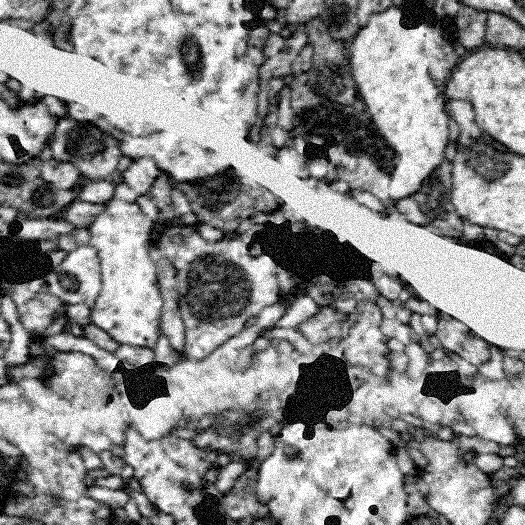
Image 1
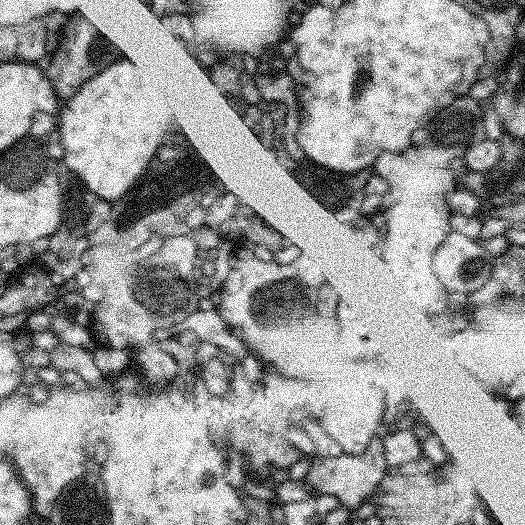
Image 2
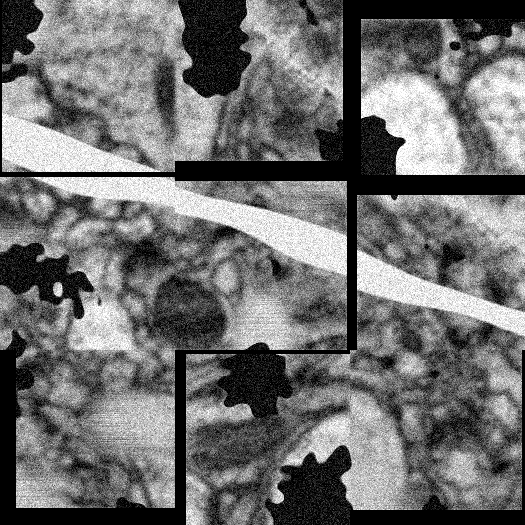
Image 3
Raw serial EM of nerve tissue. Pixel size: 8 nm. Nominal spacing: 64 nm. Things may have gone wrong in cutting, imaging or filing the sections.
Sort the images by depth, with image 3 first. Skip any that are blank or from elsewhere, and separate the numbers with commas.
3, 1, 2

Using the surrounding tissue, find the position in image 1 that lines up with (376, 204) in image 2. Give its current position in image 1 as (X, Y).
(161, 207)

